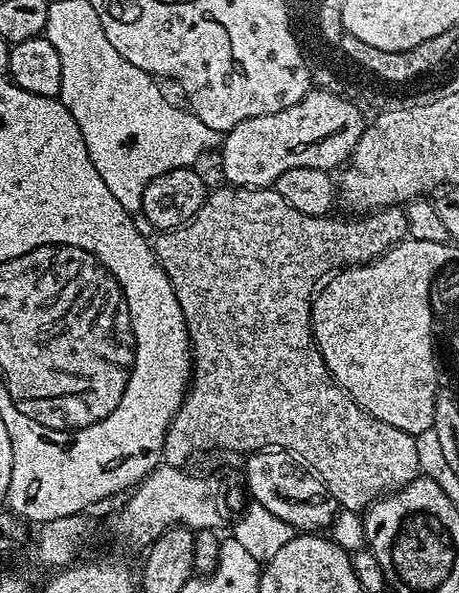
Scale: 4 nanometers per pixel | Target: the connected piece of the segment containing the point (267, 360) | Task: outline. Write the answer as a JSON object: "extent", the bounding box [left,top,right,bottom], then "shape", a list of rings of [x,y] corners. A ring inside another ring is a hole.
{"extent":[152,186,420,513],"shape":[[[221,186],[209,193],[200,206],[200,210],[190,223],[180,228],[168,228],[157,233],[153,237],[152,247],[154,256],[158,259],[158,265],[168,274],[168,282],[172,282],[172,290],[176,294],[176,302],[180,302],[180,310],[184,314],[186,333],[190,336],[190,355],[192,357],[192,371],[190,374],[190,387],[186,390],[186,397],[182,399],[180,410],[172,418],[172,422],[166,428],[166,437],[162,443],[161,459],[168,466],[185,469],[189,460],[197,458],[201,452],[210,452],[213,448],[223,448],[226,452],[260,452],[263,450],[277,450],[289,452],[297,458],[305,467],[317,476],[327,490],[336,498],[339,509],[350,512],[365,513],[366,509],[376,500],[389,496],[392,492],[398,492],[404,486],[408,486],[420,474],[418,468],[418,443],[415,437],[410,436],[404,430],[396,430],[396,426],[388,426],[380,422],[372,414],[368,414],[355,402],[350,395],[334,380],[334,376],[328,370],[324,358],[320,354],[318,344],[314,340],[314,328],[310,325],[310,306],[316,295],[316,289],[320,282],[325,281],[331,274],[337,273],[343,268],[354,268],[358,264],[367,264],[376,258],[380,258],[389,248],[396,246],[400,241],[407,239],[408,218],[406,209],[402,206],[393,208],[379,208],[365,214],[351,215],[351,220],[345,220],[342,216],[331,214],[328,216],[309,216],[300,214],[300,210],[292,210],[284,198],[269,188],[236,188],[233,186]]]}

